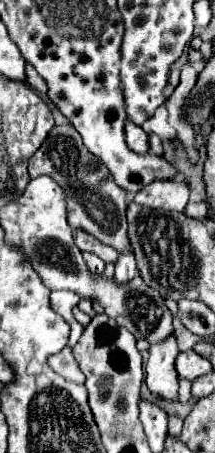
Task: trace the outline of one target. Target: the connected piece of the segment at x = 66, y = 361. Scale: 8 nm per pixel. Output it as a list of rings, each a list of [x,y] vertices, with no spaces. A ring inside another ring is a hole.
[[[64,347],[60,353],[52,355],[48,363],[50,363],[50,367],[54,367],[56,373],[62,375],[64,379],[70,379],[70,381],[74,381],[74,383],[84,383],[84,381],[86,381],[84,373],[80,371],[78,363],[76,363],[74,357],[72,357],[72,349],[70,349],[70,347]]]

